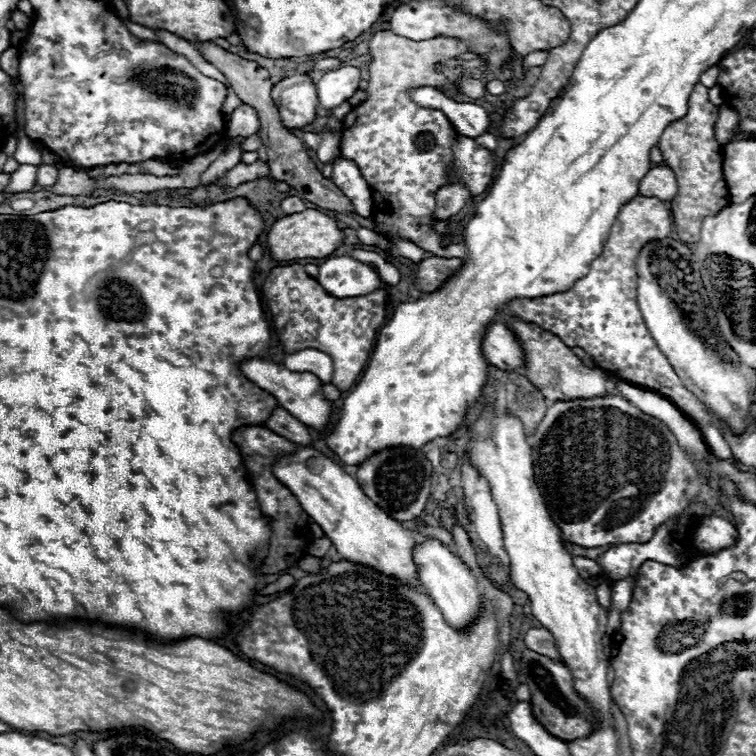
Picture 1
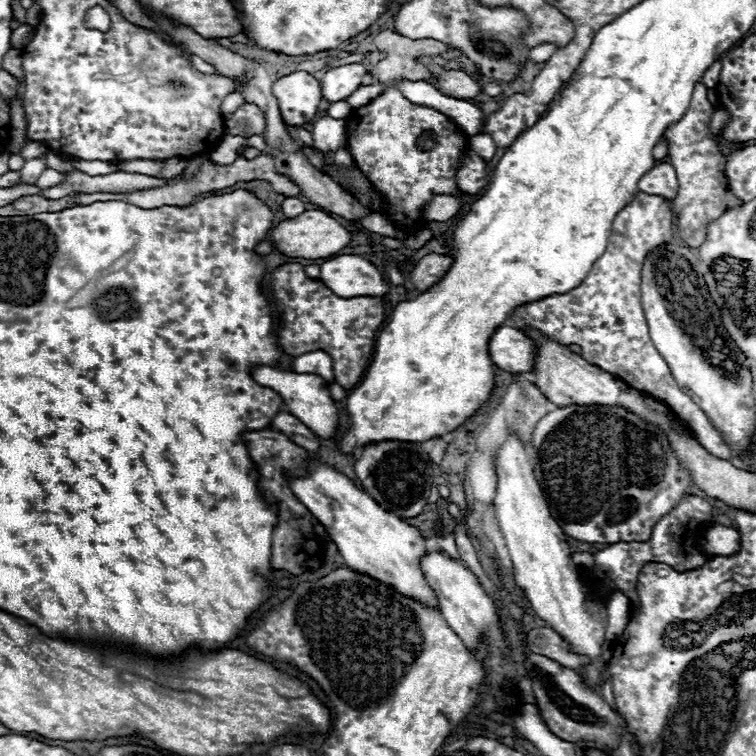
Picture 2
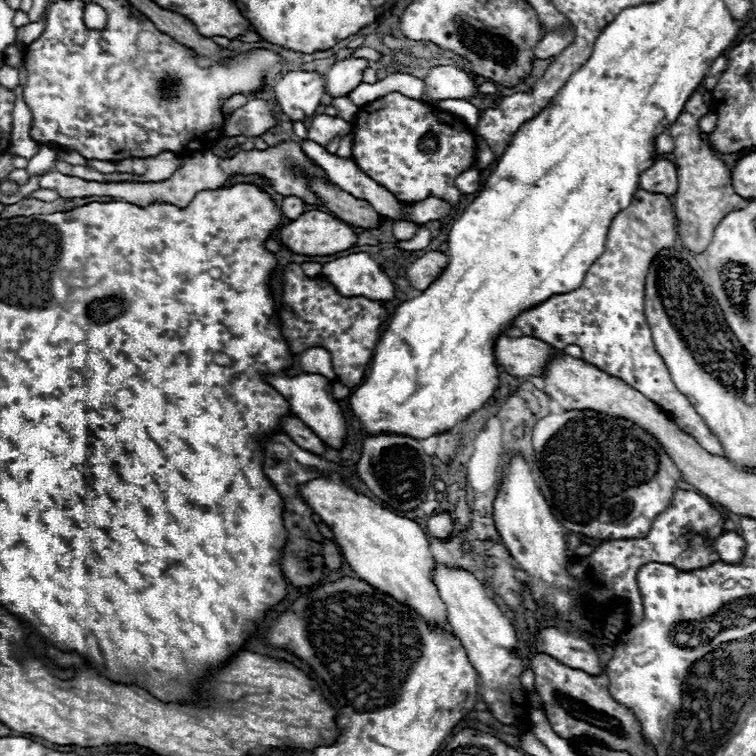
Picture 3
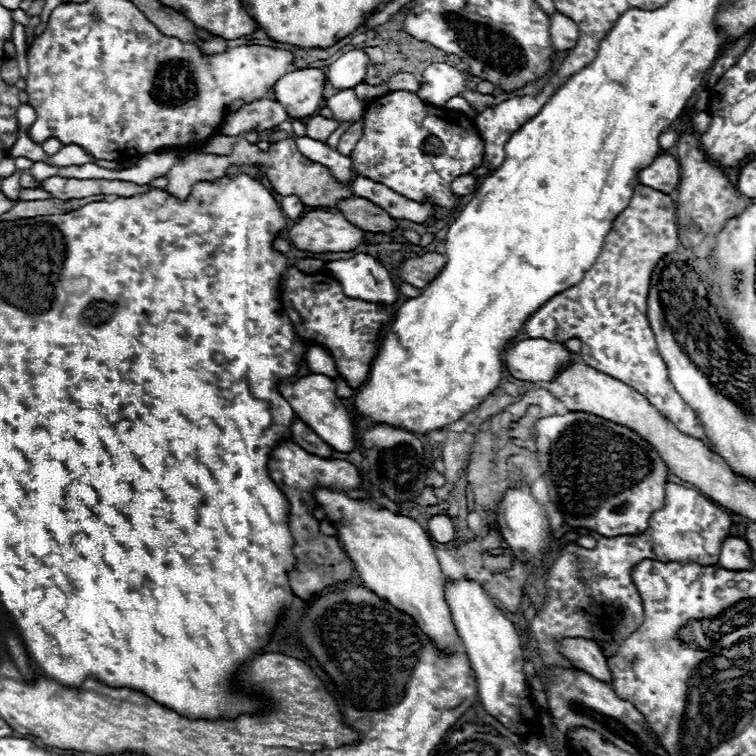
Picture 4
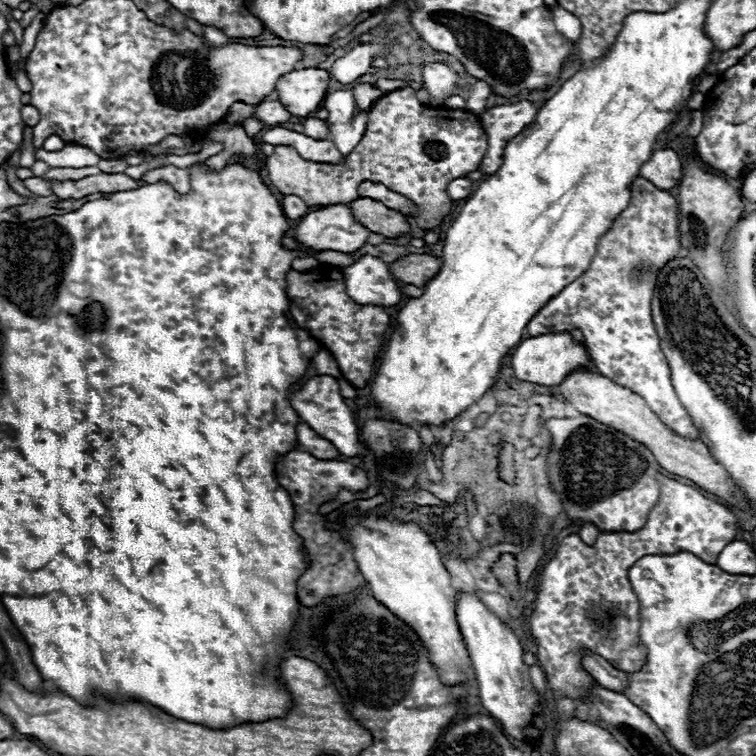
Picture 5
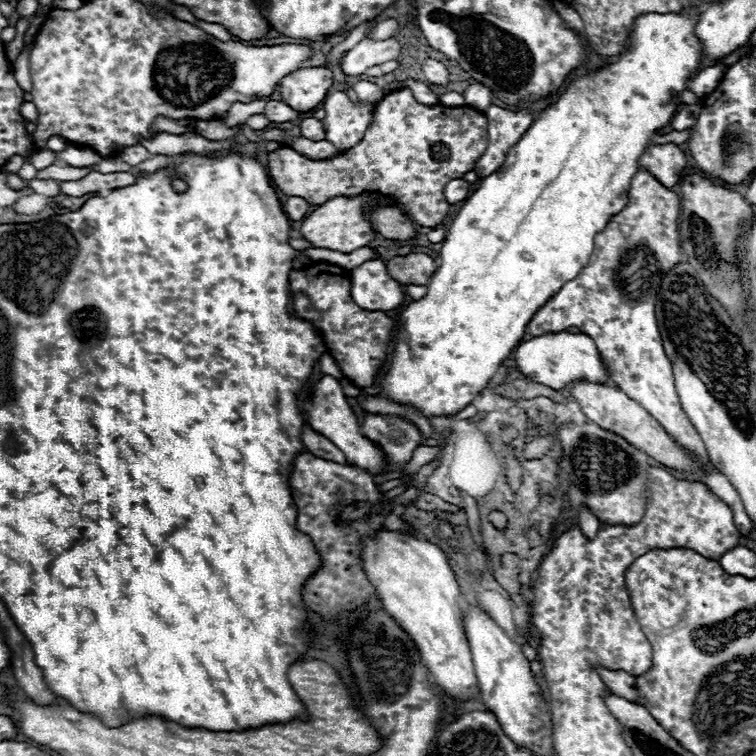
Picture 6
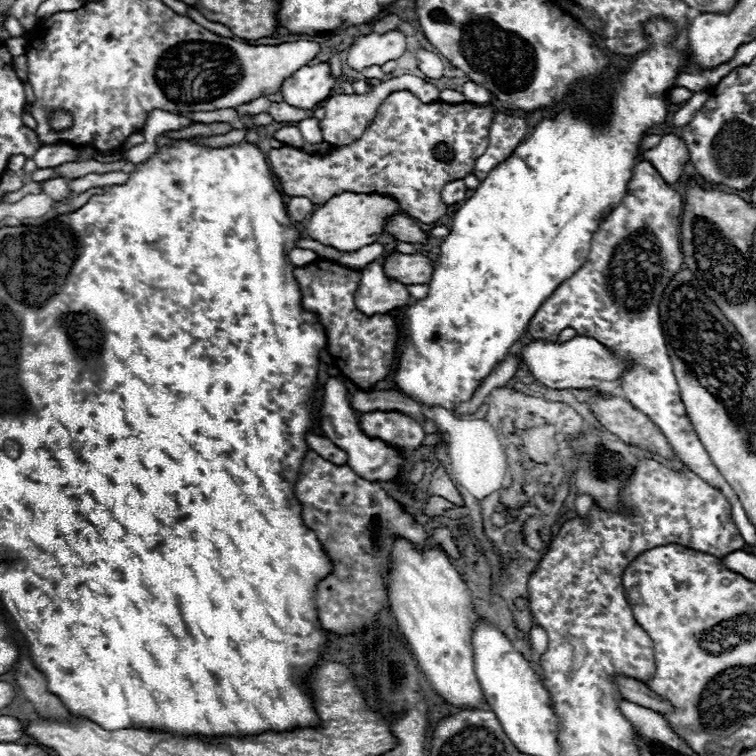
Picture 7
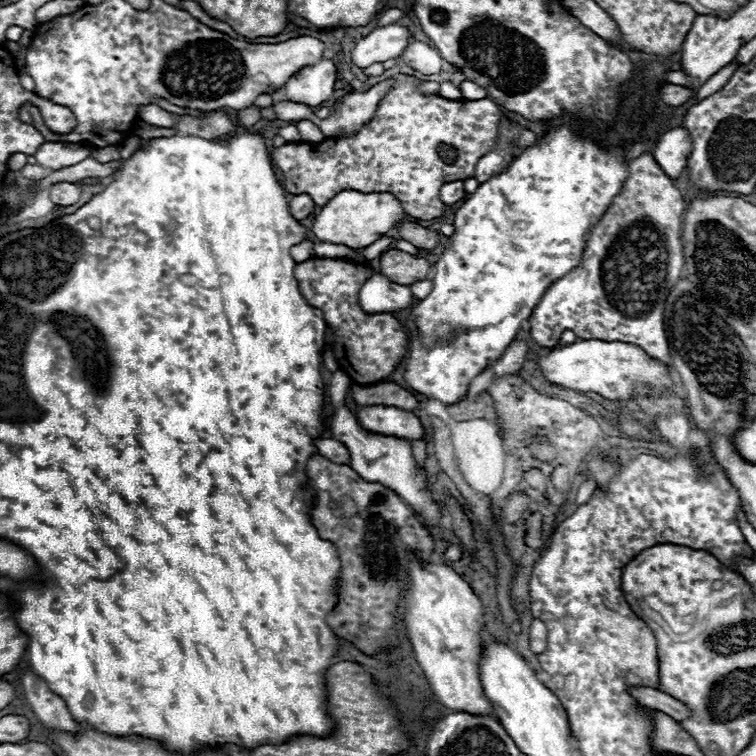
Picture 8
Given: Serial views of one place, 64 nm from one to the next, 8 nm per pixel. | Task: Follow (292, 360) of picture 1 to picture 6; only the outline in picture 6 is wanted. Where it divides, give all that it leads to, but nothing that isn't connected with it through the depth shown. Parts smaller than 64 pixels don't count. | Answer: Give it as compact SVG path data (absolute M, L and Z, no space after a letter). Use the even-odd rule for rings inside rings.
M328 354L322 356L320 366L322 366L322 372L324 372L324 374L330 374L330 376L334 376L334 378L338 378L338 380L344 378L344 374L342 374L340 368L338 368L338 364L336 364L336 362L332 360L332 356L328 356Z

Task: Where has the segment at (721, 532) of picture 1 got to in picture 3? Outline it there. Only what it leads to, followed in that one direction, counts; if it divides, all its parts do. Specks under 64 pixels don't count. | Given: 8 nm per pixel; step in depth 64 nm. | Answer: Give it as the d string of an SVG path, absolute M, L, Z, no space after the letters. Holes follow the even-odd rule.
M724 532L722 536L716 538L714 548L720 554L722 562L726 562L726 564L738 564L738 562L742 562L746 542L736 532Z

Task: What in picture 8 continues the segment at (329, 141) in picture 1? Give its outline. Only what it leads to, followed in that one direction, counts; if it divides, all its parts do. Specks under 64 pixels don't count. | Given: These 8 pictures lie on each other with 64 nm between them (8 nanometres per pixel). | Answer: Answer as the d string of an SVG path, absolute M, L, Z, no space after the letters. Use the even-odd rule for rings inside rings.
M300 120L296 122L296 128L300 130L300 136L304 142L308 144L318 144L320 140L324 140L324 134L320 132L320 128L316 124L312 124L310 120Z

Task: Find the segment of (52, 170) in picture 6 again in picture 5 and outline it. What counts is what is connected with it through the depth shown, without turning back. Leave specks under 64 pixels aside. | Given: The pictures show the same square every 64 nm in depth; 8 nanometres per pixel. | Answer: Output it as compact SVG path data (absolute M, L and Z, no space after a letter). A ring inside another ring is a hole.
M86 166L86 168L50 168L42 178L44 180L82 180L86 176L100 174L96 166Z

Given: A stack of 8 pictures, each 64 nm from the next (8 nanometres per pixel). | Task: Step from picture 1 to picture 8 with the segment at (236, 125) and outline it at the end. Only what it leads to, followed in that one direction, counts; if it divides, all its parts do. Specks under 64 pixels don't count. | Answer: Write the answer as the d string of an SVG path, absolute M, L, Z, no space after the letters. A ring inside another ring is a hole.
M282 100L278 104L274 104L276 110L276 118L280 120L288 120L288 122L296 122L296 120L312 120L314 124L320 124L320 118L314 114L314 110L306 104L298 104L298 102L290 102L290 100Z

